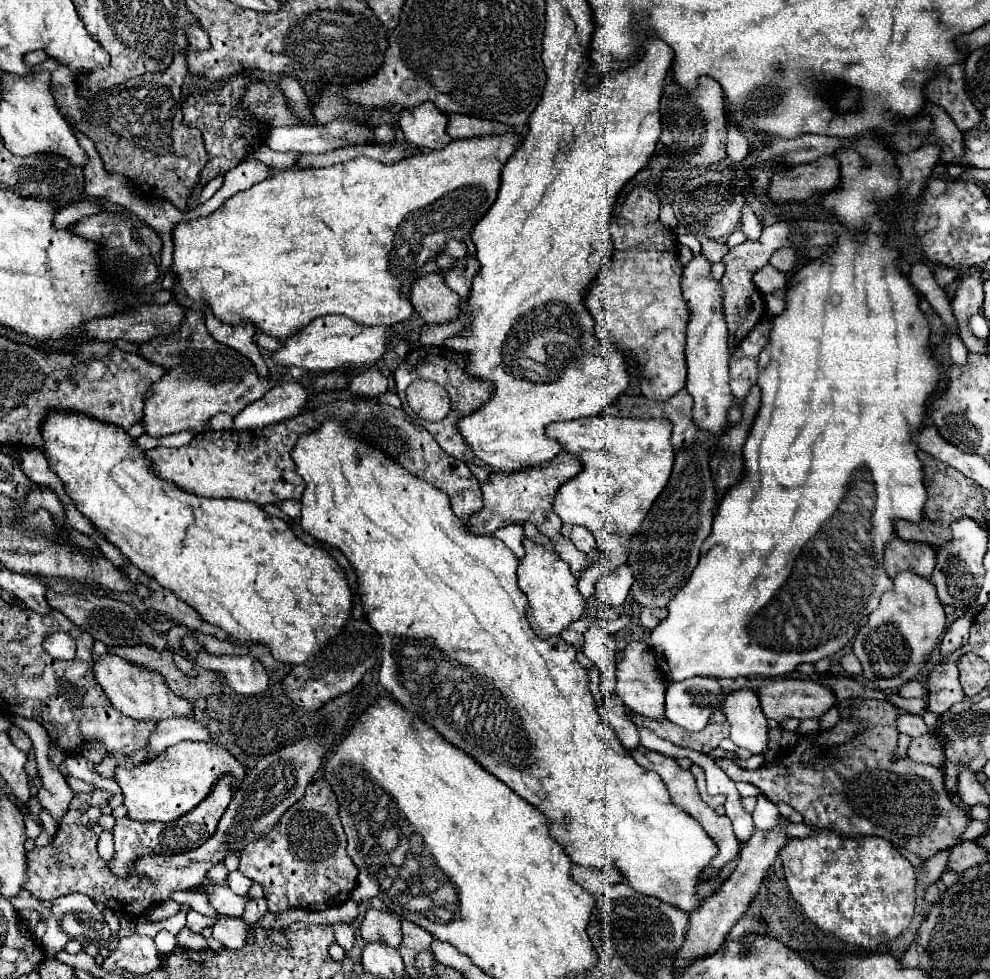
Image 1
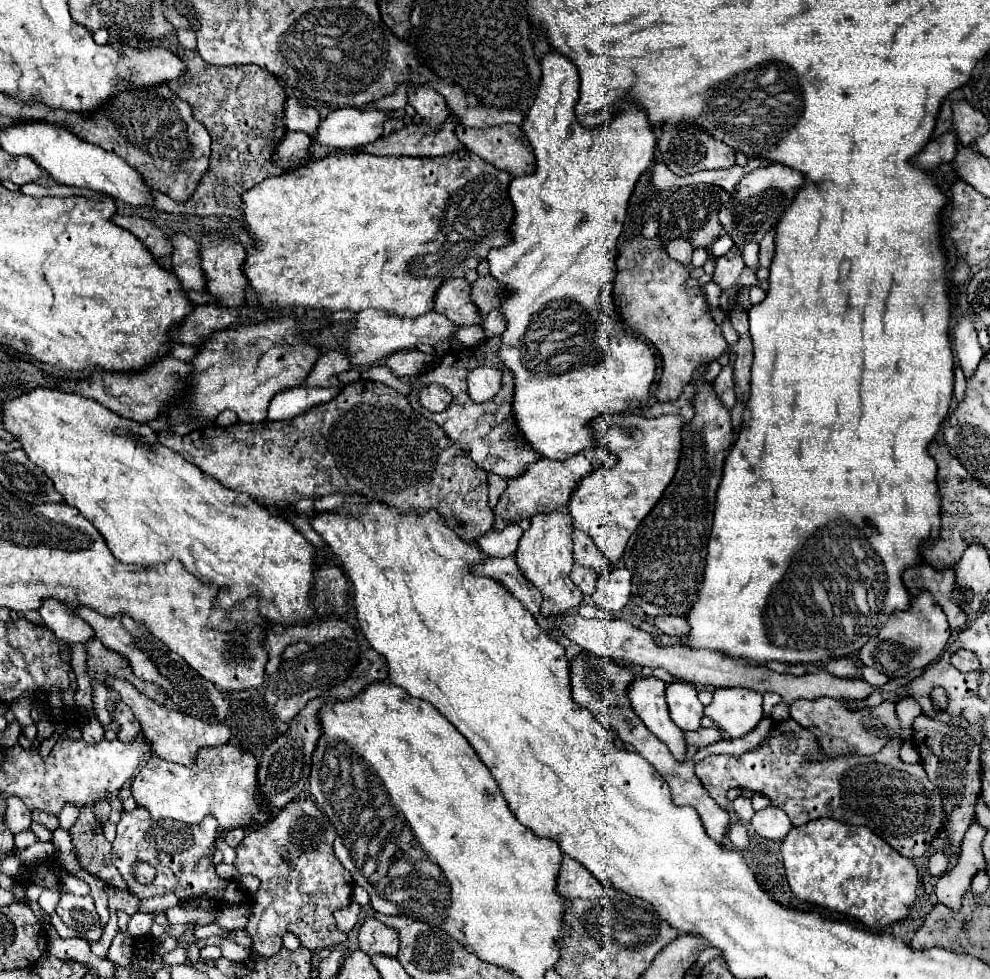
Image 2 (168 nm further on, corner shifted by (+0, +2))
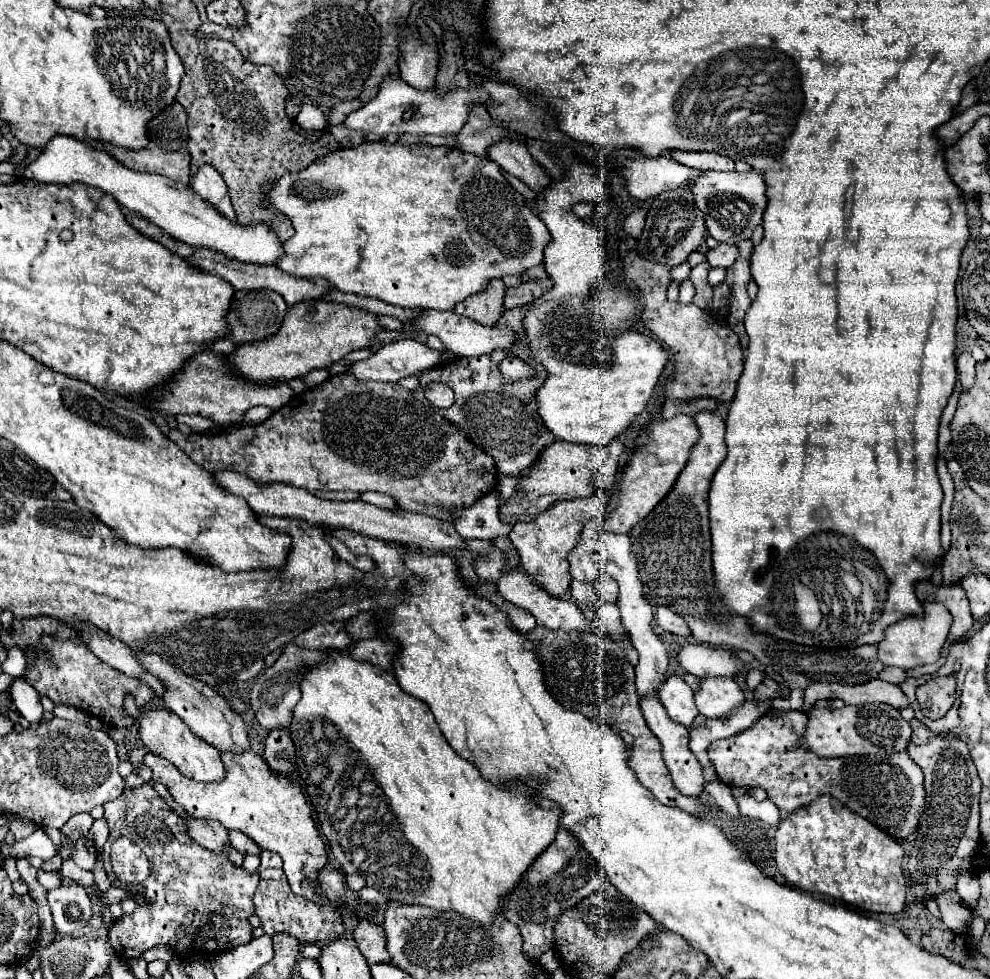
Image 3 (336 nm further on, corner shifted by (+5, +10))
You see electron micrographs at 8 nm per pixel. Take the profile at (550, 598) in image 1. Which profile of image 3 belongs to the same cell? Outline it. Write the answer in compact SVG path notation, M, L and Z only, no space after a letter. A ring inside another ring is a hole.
M600 492L586 496L586 498L576 498L576 500L558 500L544 512L540 512L534 520L530 522L516 522L514 530L510 532L510 540L514 548L520 554L522 568L534 578L534 582L544 588L552 598L562 598L572 582L572 576L568 572L568 552L570 548L578 542L580 532L582 532L582 520L592 518L592 516L604 516L608 506L608 498Z

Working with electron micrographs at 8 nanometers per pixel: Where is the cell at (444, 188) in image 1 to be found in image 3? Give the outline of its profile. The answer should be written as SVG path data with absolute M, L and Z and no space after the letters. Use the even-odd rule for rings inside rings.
M364 142L356 148L340 148L336 152L326 154L324 158L314 160L312 166L300 170L296 174L282 176L276 182L264 186L264 204L274 208L276 212L290 218L296 234L282 244L284 256L276 262L276 268L288 272L290 276L300 278L324 278L334 290L358 296L372 296L382 302L400 306L400 308L434 308L434 310L452 310L456 302L480 292L486 288L488 280L502 278L506 274L520 276L526 268L542 264L542 250L550 240L548 228L540 218L526 206L526 200L508 184L502 174L502 168L490 158L480 158L476 154L466 154L448 146L428 146L428 144L382 144L382 142ZM300 182L316 184L318 188L300 188Z

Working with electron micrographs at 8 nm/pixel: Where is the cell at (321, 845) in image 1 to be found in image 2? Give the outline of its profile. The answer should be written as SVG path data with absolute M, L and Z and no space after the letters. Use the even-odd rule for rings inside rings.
M293 800L281 812L277 812L277 816L269 824L251 830L235 848L235 866L239 874L253 874L261 880L259 892L257 896L253 896L251 918L245 926L247 934L253 940L253 952L261 956L277 954L287 932L295 934L309 950L327 946L333 948L347 940L347 932L337 928L333 912L351 904L353 878L349 876L349 872L345 872L345 868L341 868L341 862L333 856L333 836L335 832L327 816L311 800Z

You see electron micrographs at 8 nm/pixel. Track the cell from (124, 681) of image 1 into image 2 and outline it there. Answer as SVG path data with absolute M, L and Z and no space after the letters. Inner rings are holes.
M115 680L109 688L119 692L123 702L131 708L131 712L137 718L137 722L141 724L141 730L145 732L147 744L151 746L151 752L155 756L163 758L163 760L189 766L189 764L193 764L197 760L199 748L205 748L205 746L223 746L231 738L231 730L229 730L227 724L205 724L201 720L193 720L193 716L185 716L183 712L169 710L169 708L165 708L161 704L157 706L153 700L141 696L133 688L133 684L129 684L125 680Z

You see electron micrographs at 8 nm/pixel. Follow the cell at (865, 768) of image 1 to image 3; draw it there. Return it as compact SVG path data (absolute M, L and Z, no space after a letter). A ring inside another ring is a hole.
M768 710L752 728L734 734L726 740L716 740L708 746L708 758L716 768L718 778L728 786L742 786L742 788L754 788L760 786L768 792L768 798L778 806L780 816L788 818L798 808L814 802L822 794L830 794L836 800L840 800L844 806L848 806L858 816L866 818L880 830L884 830L894 840L908 840L910 834L916 832L920 816L924 812L924 776L918 764L908 756L908 752L892 752L888 756L848 756L848 758L818 758L810 752L800 750L800 736L804 734L808 716L804 712L796 710Z

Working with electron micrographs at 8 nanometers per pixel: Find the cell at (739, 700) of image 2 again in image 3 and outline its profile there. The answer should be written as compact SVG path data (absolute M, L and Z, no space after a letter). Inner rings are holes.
M720 676L718 678L704 678L700 684L700 690L694 696L696 696L696 706L698 706L700 714L704 714L708 720L724 720L730 712L734 712L736 708L742 708L746 702L744 692L734 682L734 678L720 678Z

